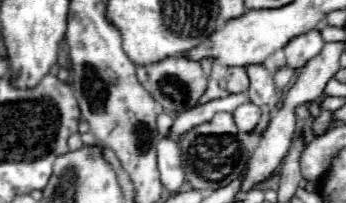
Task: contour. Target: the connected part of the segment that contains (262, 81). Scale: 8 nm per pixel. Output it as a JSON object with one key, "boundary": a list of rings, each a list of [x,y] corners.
{"boundary":[[[252,64],[252,66],[246,66],[246,70],[248,70],[248,78],[250,78],[248,96],[264,112],[260,124],[254,130],[256,134],[262,134],[266,130],[266,126],[268,126],[270,112],[276,108],[278,94],[276,94],[276,88],[274,88],[274,78],[272,78],[272,74],[270,74],[270,70],[266,66]]]}

